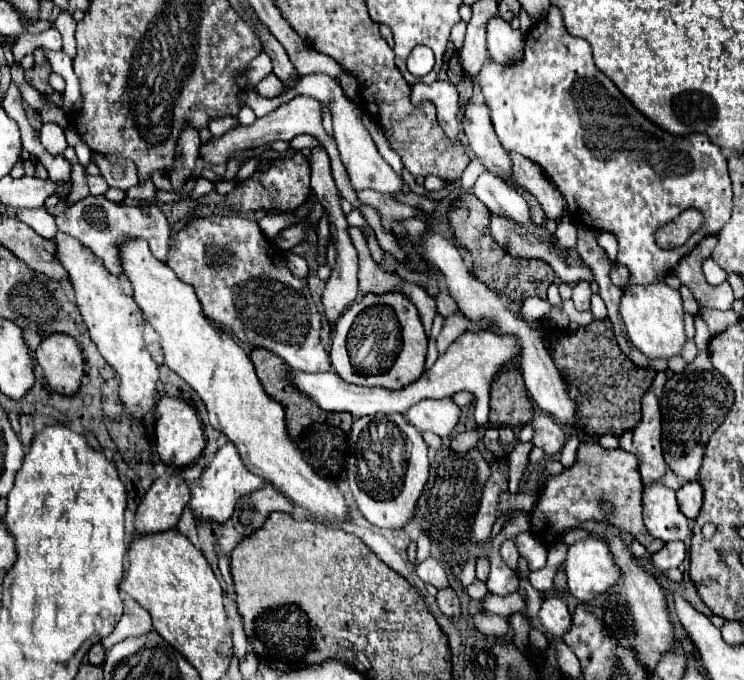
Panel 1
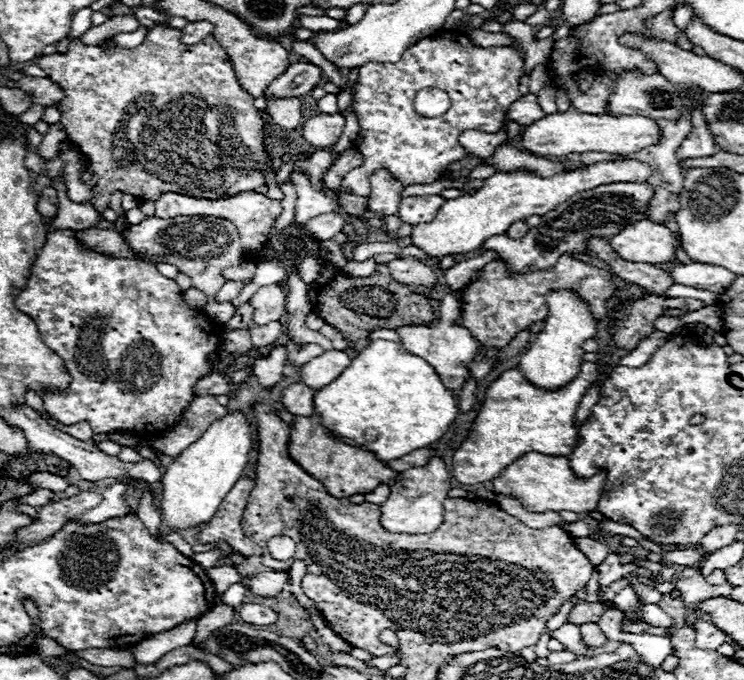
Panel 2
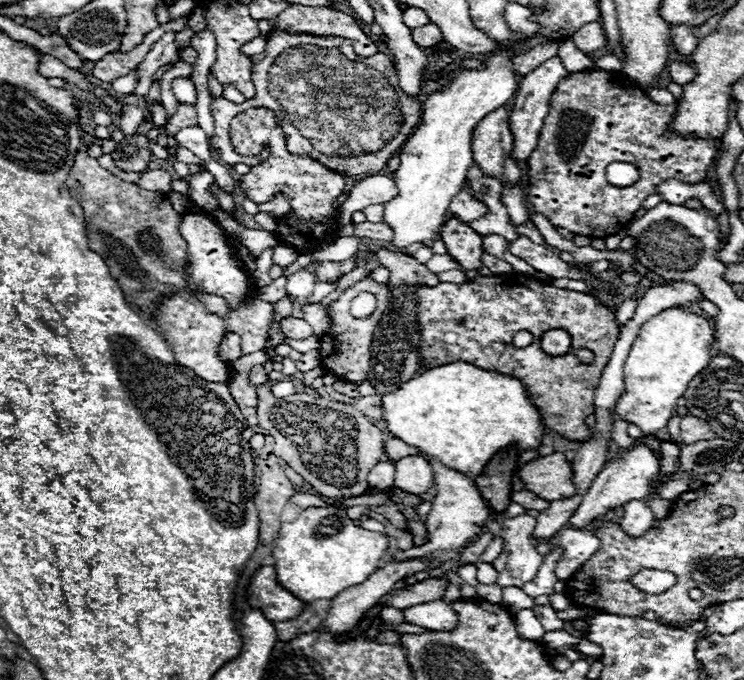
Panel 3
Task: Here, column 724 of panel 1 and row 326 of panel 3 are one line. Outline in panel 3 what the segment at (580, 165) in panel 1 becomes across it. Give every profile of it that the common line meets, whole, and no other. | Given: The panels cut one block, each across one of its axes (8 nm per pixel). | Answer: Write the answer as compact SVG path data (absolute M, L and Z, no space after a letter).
M190 290L178 292L176 296L168 298L162 304L162 312L154 318L154 322L160 334L170 342L178 364L188 366L190 370L194 370L194 374L208 382L228 382L230 368L218 358L218 346L224 338L224 322L214 314L206 314L204 306L196 302Z

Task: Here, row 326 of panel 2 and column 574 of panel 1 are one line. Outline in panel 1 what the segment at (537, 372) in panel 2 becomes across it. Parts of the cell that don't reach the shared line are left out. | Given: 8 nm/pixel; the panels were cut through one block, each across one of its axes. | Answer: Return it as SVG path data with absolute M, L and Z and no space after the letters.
M588 536L568 548L564 572L570 594L580 602L594 600L620 578L608 546L594 536Z

